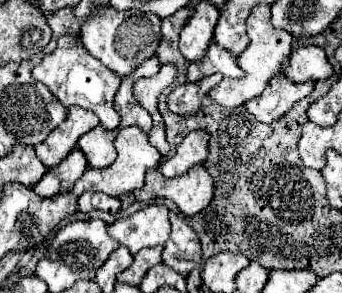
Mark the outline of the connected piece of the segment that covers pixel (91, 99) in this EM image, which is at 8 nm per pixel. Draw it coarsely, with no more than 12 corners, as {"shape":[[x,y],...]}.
{"shape":[[78,36],[32,70],[62,106],[80,106],[104,130],[120,76],[90,56]]}

